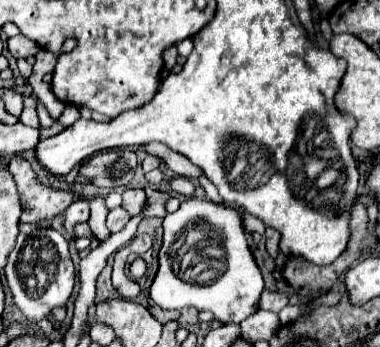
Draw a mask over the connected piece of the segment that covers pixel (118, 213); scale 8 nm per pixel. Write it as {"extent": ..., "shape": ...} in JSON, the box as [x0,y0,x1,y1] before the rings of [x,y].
{"extent":[108,207,130,233],"shape":[[[122,207],[112,209],[112,211],[108,213],[108,229],[110,229],[110,233],[120,231],[128,221],[130,221],[130,213],[128,213],[128,211],[124,211]]]}

